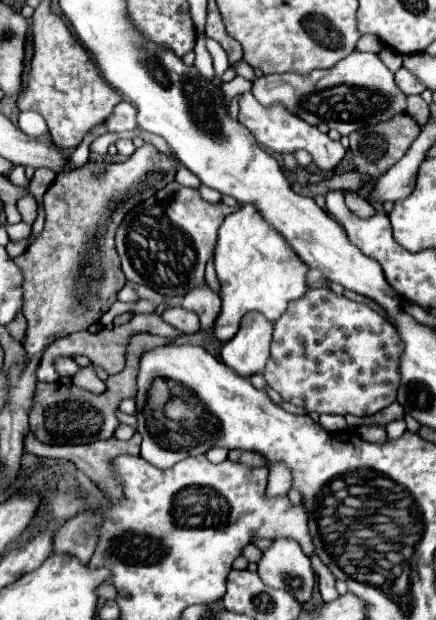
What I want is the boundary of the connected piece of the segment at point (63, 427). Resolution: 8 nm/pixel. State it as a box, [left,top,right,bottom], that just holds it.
[30,337,148,445]

